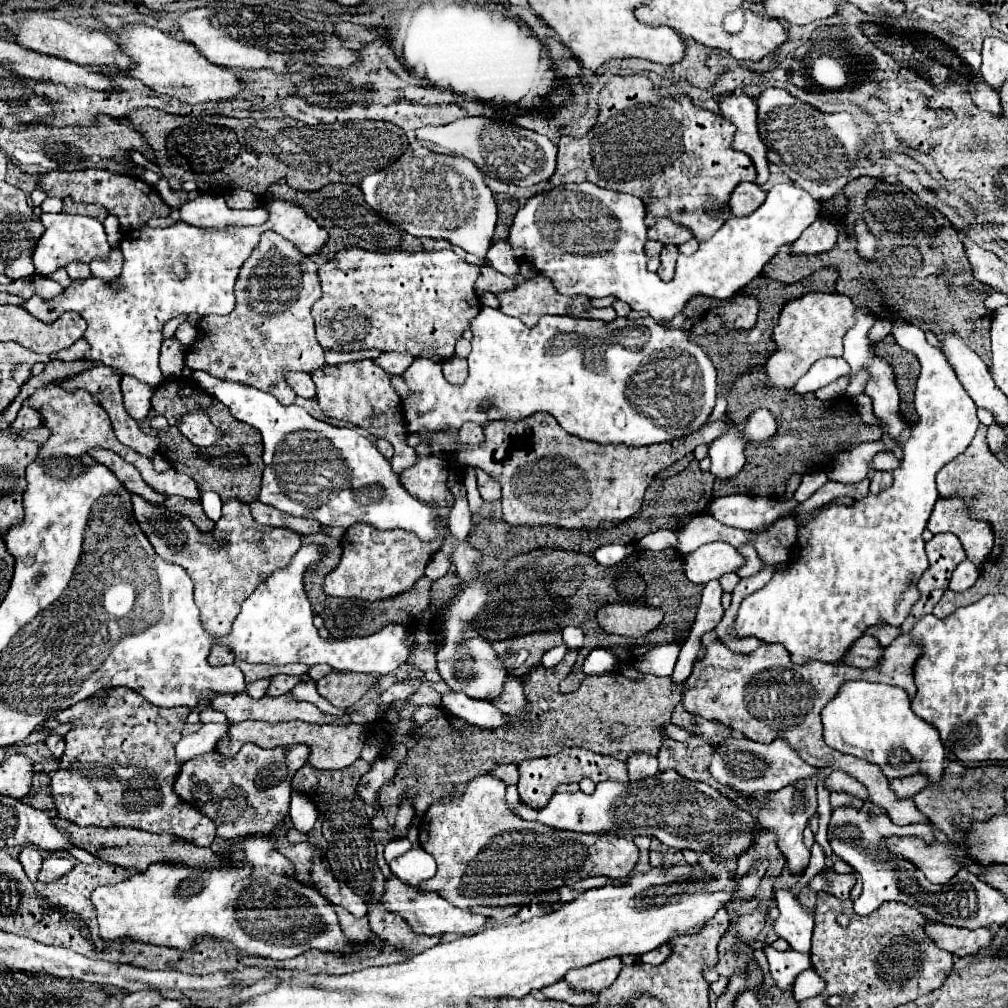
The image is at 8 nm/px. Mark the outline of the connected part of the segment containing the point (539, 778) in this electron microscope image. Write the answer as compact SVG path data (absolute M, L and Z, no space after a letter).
M566 748L566 750L562 750L554 756L524 760L524 762L518 764L518 772L520 772L520 780L518 780L520 802L534 808L534 810L544 808L550 802L550 798L554 796L554 792L560 784L580 782L582 778L590 778L592 782L602 782L602 780L628 782L626 762L616 760L616 758L608 758L608 756L600 756L600 754L584 750L584 748Z

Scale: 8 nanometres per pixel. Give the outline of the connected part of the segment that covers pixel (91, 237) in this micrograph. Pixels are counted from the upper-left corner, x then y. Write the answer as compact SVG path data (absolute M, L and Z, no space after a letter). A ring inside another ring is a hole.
M40 214L42 224L46 226L46 232L42 234L42 238L38 240L38 246L34 250L32 262L36 266L36 272L42 276L50 276L52 272L56 272L58 268L66 266L68 262L74 260L82 260L82 262L90 262L92 258L106 258L110 244L106 240L106 232L102 222L90 218L90 216L80 216L80 214Z

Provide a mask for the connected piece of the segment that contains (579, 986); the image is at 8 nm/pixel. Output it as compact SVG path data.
M606 958L606 962L594 962L590 966L570 970L564 980L580 992L600 992L608 988L620 974L620 958Z

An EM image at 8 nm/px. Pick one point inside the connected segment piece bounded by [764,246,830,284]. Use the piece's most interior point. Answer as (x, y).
(786, 267)

